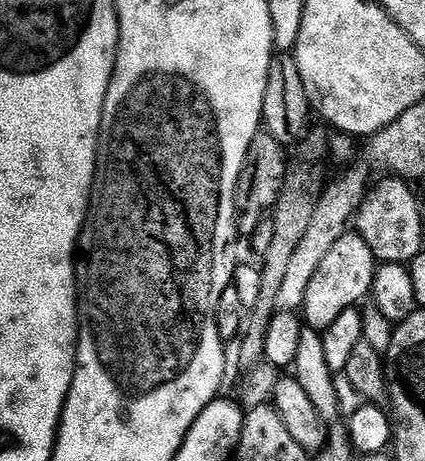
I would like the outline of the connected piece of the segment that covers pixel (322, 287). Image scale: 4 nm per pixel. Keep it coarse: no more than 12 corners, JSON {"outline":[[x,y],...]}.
{"outline":[[356,232],[327,251],[303,321],[324,331],[371,293],[375,258]]}

